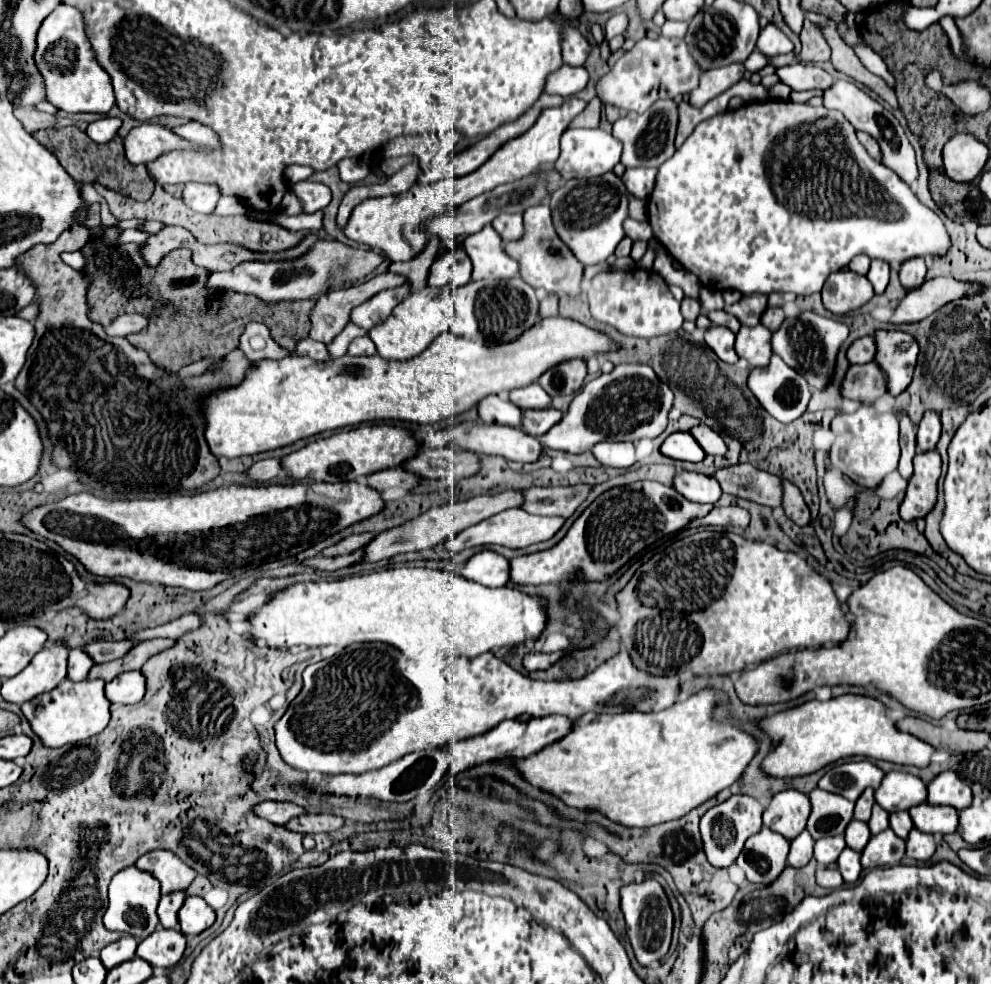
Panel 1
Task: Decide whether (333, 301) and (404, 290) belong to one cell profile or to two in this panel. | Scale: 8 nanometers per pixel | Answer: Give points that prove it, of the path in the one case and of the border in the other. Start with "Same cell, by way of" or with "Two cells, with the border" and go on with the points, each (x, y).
Two cells, with the border (351, 321), (351, 313), (354, 308), (357, 308), (382, 290), (395, 288), (407, 282)

